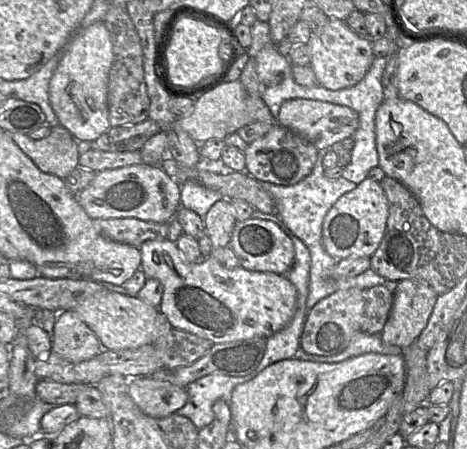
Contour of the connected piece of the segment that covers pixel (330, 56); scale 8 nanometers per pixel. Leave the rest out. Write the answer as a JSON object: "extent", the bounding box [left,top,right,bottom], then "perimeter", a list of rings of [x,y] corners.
{"extent":[308,18,375,90],"perimeter":[[[330,18],[320,33],[311,34],[308,45],[311,51],[310,66],[319,84],[329,90],[340,90],[359,83],[375,58],[371,38],[364,38],[345,21],[336,18]]]}

